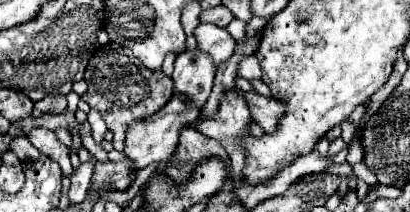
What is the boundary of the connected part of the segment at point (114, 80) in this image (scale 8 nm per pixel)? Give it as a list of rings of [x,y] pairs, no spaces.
[[[109,42],[93,54],[85,70],[85,82],[89,84],[89,90],[83,94],[83,100],[101,112],[107,128],[115,134],[113,146],[119,152],[123,152],[125,130],[131,118],[145,118],[161,110],[173,96],[173,82],[169,76],[165,76],[161,70],[149,70],[131,54],[129,48],[119,46],[117,42]]]

